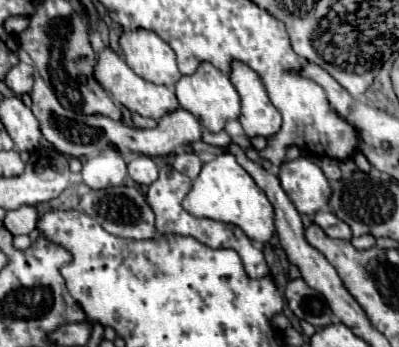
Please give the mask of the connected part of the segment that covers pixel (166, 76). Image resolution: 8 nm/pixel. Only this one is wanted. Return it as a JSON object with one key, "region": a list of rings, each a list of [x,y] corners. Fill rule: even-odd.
{"region":[[[151,30],[125,32],[119,40],[129,68],[141,78],[173,88],[181,78],[175,52]]]}

